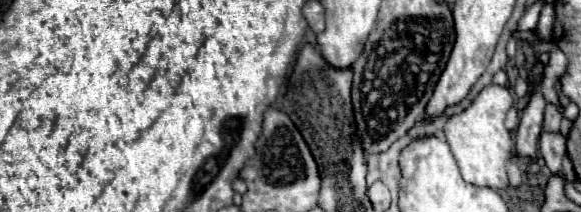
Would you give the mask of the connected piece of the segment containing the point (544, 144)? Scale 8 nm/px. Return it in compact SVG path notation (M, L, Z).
M543 130L539 140L539 152L551 172L561 172L561 160L565 156L565 136L561 132Z

